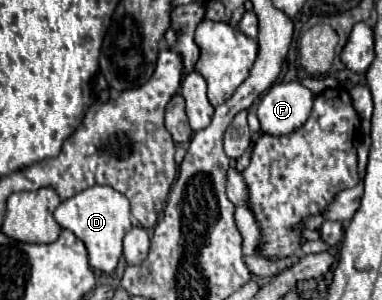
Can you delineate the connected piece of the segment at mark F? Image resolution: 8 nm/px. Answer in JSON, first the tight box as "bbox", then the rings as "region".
{"bbox":[257,83,315,135],"region":[[[277,83],[257,103],[261,131],[287,135],[301,129],[311,113],[315,95],[301,83]]]}

